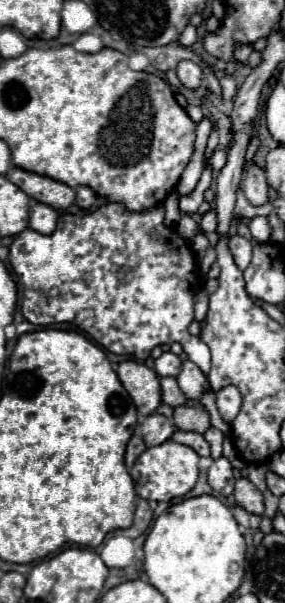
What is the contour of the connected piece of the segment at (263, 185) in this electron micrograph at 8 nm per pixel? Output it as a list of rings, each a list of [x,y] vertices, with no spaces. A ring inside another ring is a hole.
[[[251,164],[245,172],[245,180],[243,180],[243,192],[247,196],[247,200],[253,206],[261,206],[269,200],[269,184],[265,180],[265,170],[257,164]]]

